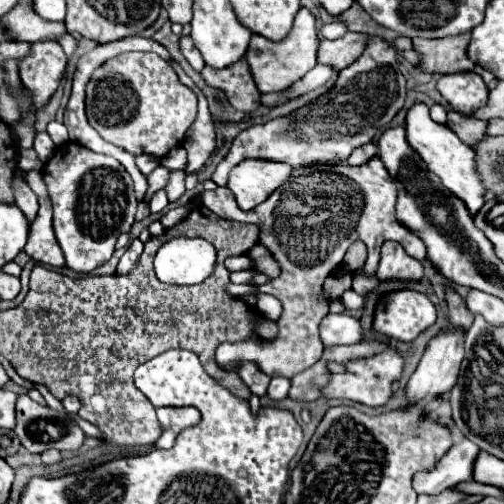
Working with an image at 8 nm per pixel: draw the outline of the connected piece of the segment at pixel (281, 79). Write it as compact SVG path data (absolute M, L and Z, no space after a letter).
M302 7L296 13L292 31L286 35L286 39L270 41L270 39L258 37L254 33L250 39L246 57L248 57L250 71L252 71L252 77L258 85L258 89L262 89L262 93L272 93L272 91L282 91L282 89L294 85L298 79L302 79L316 65L318 45L320 45L320 39L316 33L316 17L306 7Z

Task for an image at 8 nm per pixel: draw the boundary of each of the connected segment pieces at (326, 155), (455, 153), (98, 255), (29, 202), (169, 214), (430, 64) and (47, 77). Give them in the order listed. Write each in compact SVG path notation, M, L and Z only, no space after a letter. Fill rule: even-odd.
M374 37L362 57L340 71L336 87L332 87L318 101L298 109L296 113L272 119L264 125L252 125L236 135L228 155L218 163L211 179L218 186L226 186L232 167L244 159L282 161L292 167L314 163L342 163L352 149L372 141L372 137L392 121L406 97L406 79L398 69L396 51L386 41Z
M414 101L406 113L406 139L408 139L408 145L424 159L428 169L442 179L444 187L452 191L456 197L460 197L470 209L470 213L474 215L484 203L482 199L484 185L476 173L474 151L448 125L432 121L428 113L428 105L422 101Z
M68 141L54 149L42 175L52 199L54 235L64 253L66 267L76 273L92 273L112 257L118 237L128 233L134 223L138 199L134 197L128 171L114 157Z
M16 175L12 179L12 189L14 189L14 199L16 205L24 211L24 215L28 217L28 221L32 221L38 213L38 199L34 195L34 191L28 187L26 179L22 179L20 175Z
M182 205L182 207L172 207L172 209L168 209L164 215L162 215L162 225L164 227L172 227L172 225L176 225L176 223L180 223L186 215L188 215L188 207L186 205Z
M470 33L444 37L444 39L412 39L414 51L420 55L418 69L426 73L442 73L442 75L474 71L484 79L484 83L490 83L494 75L466 57L468 41L470 41Z
M58 41L32 43L32 53L20 59L20 81L32 91L36 109L40 109L58 89L64 67L66 55Z

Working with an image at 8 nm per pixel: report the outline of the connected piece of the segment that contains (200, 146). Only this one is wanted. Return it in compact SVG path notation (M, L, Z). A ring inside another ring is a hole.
M172 65L178 75L180 75L180 81L184 85L188 85L196 95L198 95L198 117L194 121L194 125L188 129L188 135L186 135L186 145L184 149L188 151L188 167L186 171L188 173L194 173L198 171L206 161L208 157L212 155L214 147L216 147L216 131L214 131L214 125L212 125L212 119L210 119L210 109L208 109L208 101L206 97L202 95L200 89L196 89L194 81L178 67L178 65Z

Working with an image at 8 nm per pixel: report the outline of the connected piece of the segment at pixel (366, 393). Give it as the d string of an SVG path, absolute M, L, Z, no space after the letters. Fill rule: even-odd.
M386 349L386 351L382 351L382 353L374 355L374 357L368 357L368 359L350 361L346 365L344 375L332 375L330 383L322 389L322 395L324 397L340 397L340 399L348 399L348 401L360 401L360 403L370 405L370 407L380 407L392 395L390 383L394 379L400 379L402 365L404 365L402 355L398 355L392 349Z

